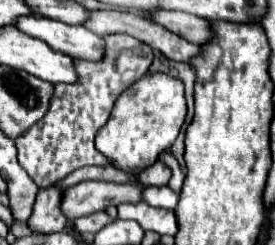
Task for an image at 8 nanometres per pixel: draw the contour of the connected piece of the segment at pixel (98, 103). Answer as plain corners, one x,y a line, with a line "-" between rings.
110,34
104,40
106,40
106,58
102,62
76,60
80,82
78,84
56,84
54,100
50,102
50,112
16,140
18,162
30,174
30,178
38,184
38,188
52,186
54,182
62,180
64,176
68,176
70,172
74,172
82,166
106,166
106,158
94,146
94,136
106,124
116,98
126,88
130,88
136,80
140,80
152,64
152,48
148,44
142,44
140,40
134,40
132,36
124,36
124,34

